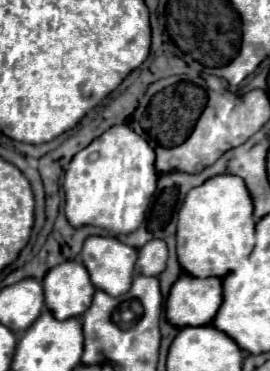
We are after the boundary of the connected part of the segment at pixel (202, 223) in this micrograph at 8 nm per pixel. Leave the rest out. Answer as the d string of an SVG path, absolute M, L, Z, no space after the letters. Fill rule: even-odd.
M218 174L204 184L192 188L178 212L178 260L182 268L198 278L218 276L224 278L236 270L254 248L254 218L252 198L242 178L234 174Z

